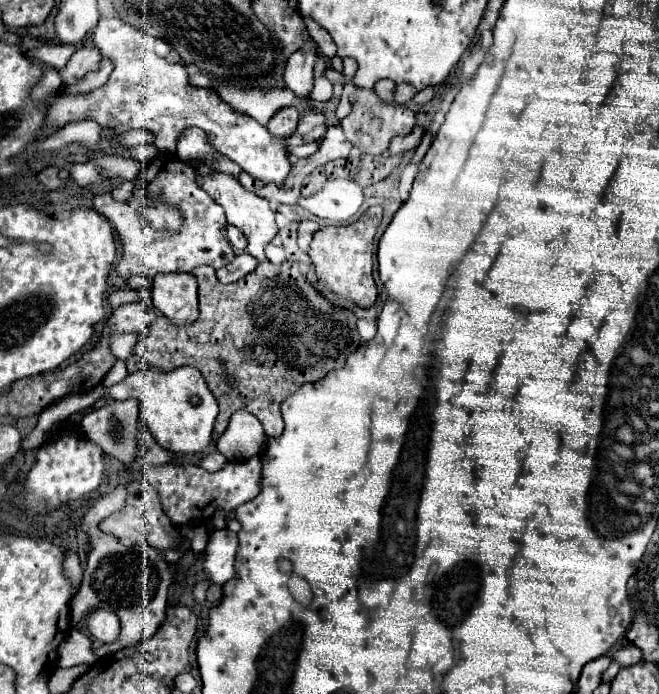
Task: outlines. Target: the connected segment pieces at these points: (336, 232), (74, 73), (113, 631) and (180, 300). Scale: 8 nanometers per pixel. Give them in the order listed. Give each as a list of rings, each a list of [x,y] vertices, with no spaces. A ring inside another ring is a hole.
[[[371,206],[357,222],[347,226],[325,226],[315,232],[309,256],[321,282],[325,282],[337,296],[355,302],[361,308],[369,308],[377,300],[377,286],[373,280],[373,238],[381,224],[383,208]]]
[[[85,46],[79,48],[71,56],[71,60],[67,62],[67,66],[59,70],[63,86],[77,84],[79,80],[83,80],[85,74],[95,72],[99,68],[99,62],[101,62],[101,54],[97,54],[97,48],[85,48]]]
[[[103,608],[93,610],[91,614],[85,616],[85,626],[93,638],[99,642],[113,642],[119,636],[119,618]]]
[[[191,274],[155,276],[153,306],[175,326],[187,326],[197,320],[197,280]]]

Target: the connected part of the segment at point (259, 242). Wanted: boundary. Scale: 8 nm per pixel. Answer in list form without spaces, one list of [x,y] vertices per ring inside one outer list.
[[[201,166],[197,168],[197,186],[203,188],[219,206],[223,206],[225,210],[225,218],[227,218],[227,224],[239,228],[249,246],[247,246],[247,252],[257,260],[257,262],[263,262],[265,260],[265,254],[263,254],[263,248],[275,238],[277,234],[277,222],[275,222],[275,214],[269,206],[269,202],[265,198],[259,198],[255,192],[249,192],[245,190],[239,180],[231,174],[225,174],[225,172],[219,172],[219,170],[213,170],[209,166]]]

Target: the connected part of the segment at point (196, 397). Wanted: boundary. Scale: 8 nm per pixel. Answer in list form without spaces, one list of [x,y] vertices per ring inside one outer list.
[[[179,366],[171,372],[139,370],[135,374],[127,374],[127,378],[115,384],[107,394],[115,400],[125,400],[125,398],[139,400],[141,416],[151,428],[155,440],[165,450],[195,454],[195,452],[205,452],[209,448],[213,422],[217,416],[217,402],[211,390],[207,388],[201,372],[197,372],[193,366]]]

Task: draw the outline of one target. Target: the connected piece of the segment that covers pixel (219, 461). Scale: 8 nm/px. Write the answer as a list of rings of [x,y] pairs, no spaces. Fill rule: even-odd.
[[[211,452],[211,454],[203,456],[203,460],[199,462],[199,466],[205,468],[205,470],[209,470],[209,472],[217,472],[217,470],[223,468],[225,462],[227,462],[227,460],[225,460],[219,452]]]

